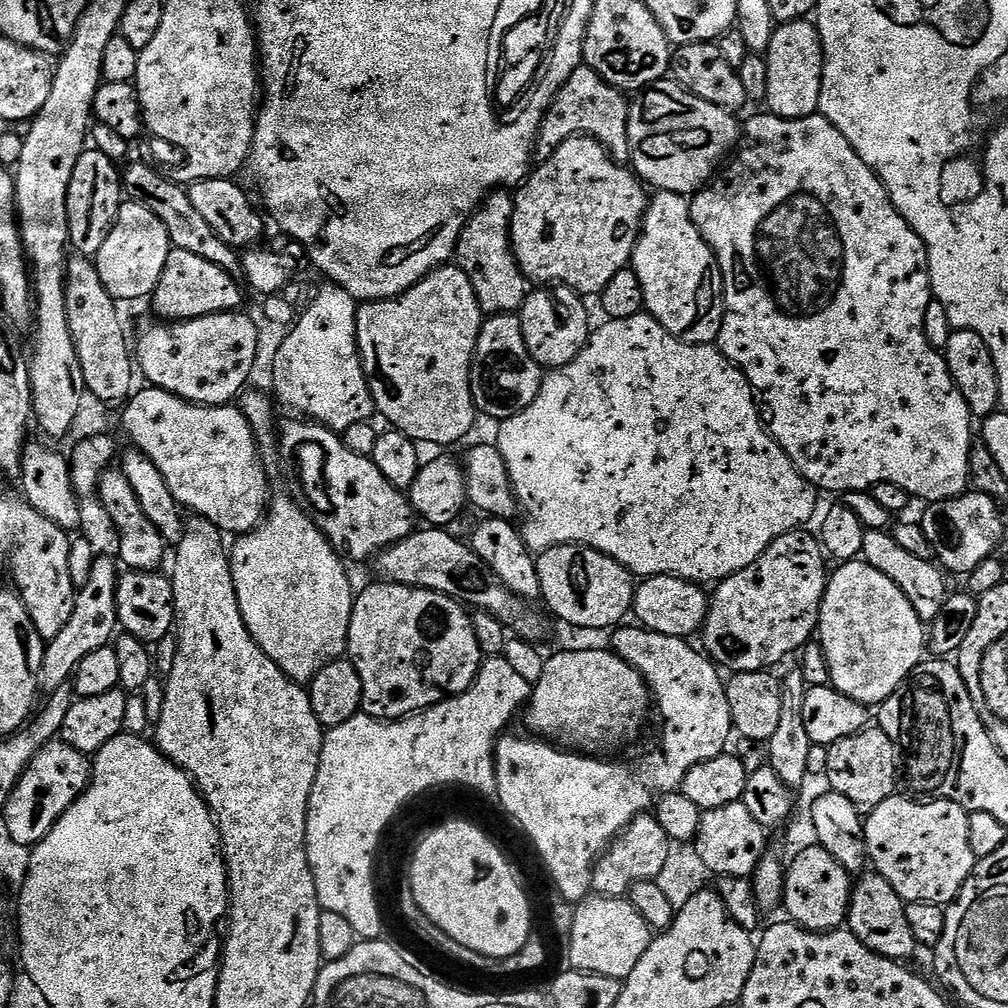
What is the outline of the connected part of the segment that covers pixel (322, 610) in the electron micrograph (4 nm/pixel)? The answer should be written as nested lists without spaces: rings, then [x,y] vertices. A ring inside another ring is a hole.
[[[280,496],[271,501],[270,511],[267,513],[266,519],[255,532],[249,532],[241,535],[236,545],[231,545],[230,559],[232,562],[232,577],[234,578],[234,590],[238,598],[238,606],[242,610],[242,618],[246,622],[246,626],[250,630],[250,634],[254,638],[254,642],[258,642],[258,646],[267,656],[276,663],[291,680],[297,682],[310,682],[314,679],[323,668],[328,664],[332,664],[341,659],[348,651],[348,627],[350,626],[350,618],[352,617],[352,605],[354,603],[354,588],[352,592],[352,584],[348,581],[348,572],[344,569],[345,561],[339,552],[332,547],[326,537],[322,534],[322,530],[312,521],[311,516],[299,503],[296,504],[286,497]]]

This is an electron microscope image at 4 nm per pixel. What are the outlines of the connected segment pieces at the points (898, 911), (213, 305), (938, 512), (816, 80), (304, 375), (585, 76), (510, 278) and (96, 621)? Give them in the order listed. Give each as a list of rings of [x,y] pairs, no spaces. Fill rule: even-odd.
[[[868,870],[853,883],[852,897],[848,903],[847,931],[862,942],[872,952],[885,956],[888,960],[908,962],[918,945],[914,934],[910,930],[910,922],[906,922],[905,900],[882,878],[879,872]],[[861,879],[861,880],[860,880]]]
[[[173,248],[168,254],[168,261],[162,270],[162,278],[150,303],[156,307],[161,321],[179,322],[193,320],[199,316],[209,316],[215,312],[231,312],[239,309],[241,285],[226,270],[214,266],[214,262],[206,262],[206,258],[198,258],[198,254],[190,254],[186,250]]]
[[[969,490],[963,496],[952,500],[943,500],[925,507],[924,517],[918,520],[920,528],[926,534],[926,542],[934,550],[941,569],[949,573],[967,574],[975,570],[1000,544],[1004,536],[1004,520],[1000,517],[1001,505],[994,497],[977,490]],[[949,568],[949,569],[948,569]]]
[[[805,18],[779,25],[770,38],[766,59],[770,70],[767,111],[773,116],[781,116],[783,120],[797,120],[817,115],[822,94],[824,51],[815,23]]]
[[[326,282],[317,292],[308,308],[299,315],[285,340],[279,347],[271,374],[271,387],[275,399],[284,406],[294,408],[301,415],[326,425],[332,431],[342,434],[350,426],[375,415],[375,404],[369,389],[368,378],[357,348],[358,302],[338,285]]]
[[[587,66],[576,68],[574,74],[570,74],[568,81],[560,87],[544,115],[540,134],[534,145],[535,155],[541,161],[546,161],[570,137],[590,136],[612,155],[616,163],[627,165],[632,159],[628,133],[629,103],[629,97],[625,93],[612,84],[607,84],[594,69]]]
[[[504,190],[491,193],[473,212],[456,243],[455,263],[466,274],[466,278],[470,278],[470,286],[474,286],[478,306],[485,317],[519,313],[530,291],[530,281],[512,252],[514,200],[506,193]]]
[[[102,554],[96,556],[94,566],[90,570],[90,578],[86,586],[75,593],[76,604],[72,608],[66,626],[54,639],[47,641],[38,677],[41,689],[51,694],[62,686],[62,682],[72,680],[76,675],[76,667],[94,650],[102,650],[113,643],[118,632],[118,582],[122,575],[117,561]]]

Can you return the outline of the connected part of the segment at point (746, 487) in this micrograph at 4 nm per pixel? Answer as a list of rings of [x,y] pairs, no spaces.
[[[647,311],[639,312],[634,318],[618,318],[617,320],[605,319],[603,323],[604,325],[602,325],[597,332],[595,329],[595,331],[589,335],[588,342],[578,354],[578,358],[574,358],[574,362],[570,362],[566,366],[551,369],[551,371],[541,379],[538,398],[534,398],[534,402],[530,402],[530,406],[526,406],[526,410],[522,410],[522,414],[518,414],[514,418],[503,421],[503,423],[499,425],[500,433],[494,437],[494,443],[496,447],[499,448],[502,458],[506,462],[506,470],[510,474],[512,489],[516,491],[516,498],[519,507],[522,509],[522,516],[528,519],[525,524],[522,524],[522,535],[529,552],[539,554],[554,546],[581,544],[587,548],[598,550],[610,558],[614,558],[636,578],[677,576],[683,580],[699,582],[701,585],[708,586],[708,583],[711,585],[713,582],[724,580],[728,576],[732,576],[738,570],[746,570],[746,566],[750,566],[754,563],[755,560],[775,542],[777,536],[803,529],[805,525],[807,525],[804,523],[816,512],[816,496],[818,497],[818,490],[798,471],[794,466],[794,462],[790,462],[790,458],[784,453],[782,446],[778,446],[776,439],[768,432],[765,421],[762,419],[761,409],[758,407],[757,393],[754,391],[752,385],[748,383],[744,375],[740,373],[740,369],[733,366],[732,363],[724,357],[719,347],[711,344],[687,344],[686,342],[682,342],[678,338],[671,336],[654,317],[648,315]]]

